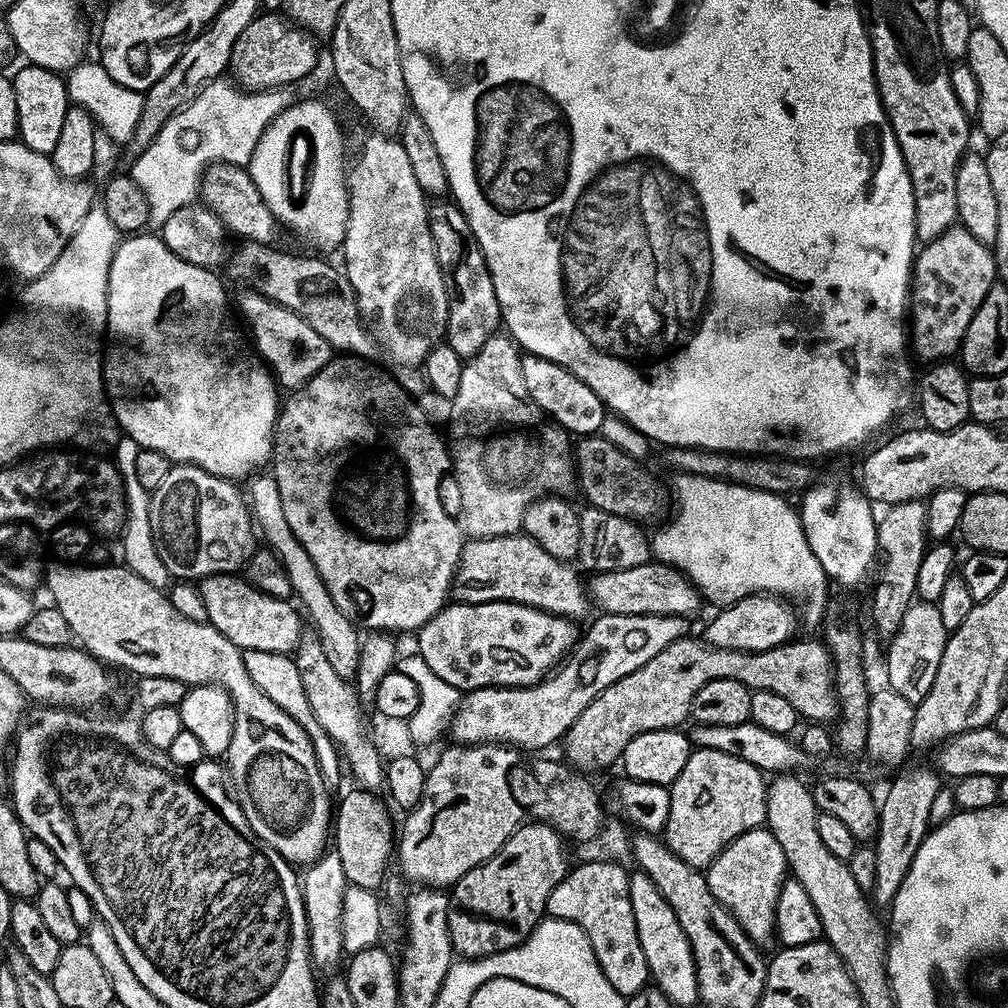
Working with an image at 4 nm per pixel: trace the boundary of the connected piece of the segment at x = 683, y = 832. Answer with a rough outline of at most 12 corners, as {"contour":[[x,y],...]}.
{"contour":[[705,748],[670,785],[669,850],[708,869],[767,825],[765,773]]}

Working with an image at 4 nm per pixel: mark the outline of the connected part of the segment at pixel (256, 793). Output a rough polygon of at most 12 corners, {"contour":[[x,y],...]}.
{"contour":[[61,563],[79,647],[136,678],[219,686],[226,757],[257,838],[325,853],[333,793],[306,730],[245,653],[128,567]]}

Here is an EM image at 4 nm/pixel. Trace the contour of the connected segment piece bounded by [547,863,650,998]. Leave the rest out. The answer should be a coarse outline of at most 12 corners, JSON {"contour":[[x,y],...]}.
{"contour":[[623,863],[580,864],[547,915],[578,926],[625,998],[650,984]]}

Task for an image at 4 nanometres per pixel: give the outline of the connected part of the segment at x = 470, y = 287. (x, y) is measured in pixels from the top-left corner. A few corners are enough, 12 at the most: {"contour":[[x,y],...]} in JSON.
{"contour":[[454,202],[431,247],[450,298],[446,344],[467,362],[501,331],[490,266]]}

